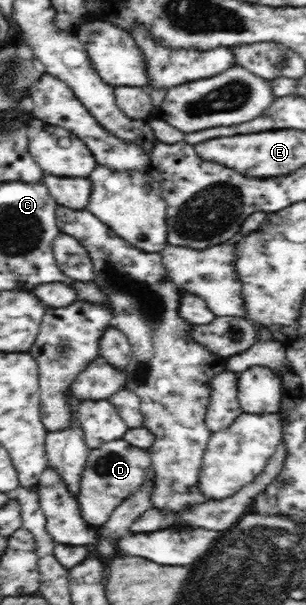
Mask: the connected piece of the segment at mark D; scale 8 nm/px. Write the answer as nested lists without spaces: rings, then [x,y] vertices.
[[[123,438],[103,442],[97,448],[90,449],[80,481],[80,494],[77,496],[80,516],[89,525],[100,528],[123,500],[144,486],[147,477],[155,477],[151,468],[151,455],[147,449],[137,448]]]

